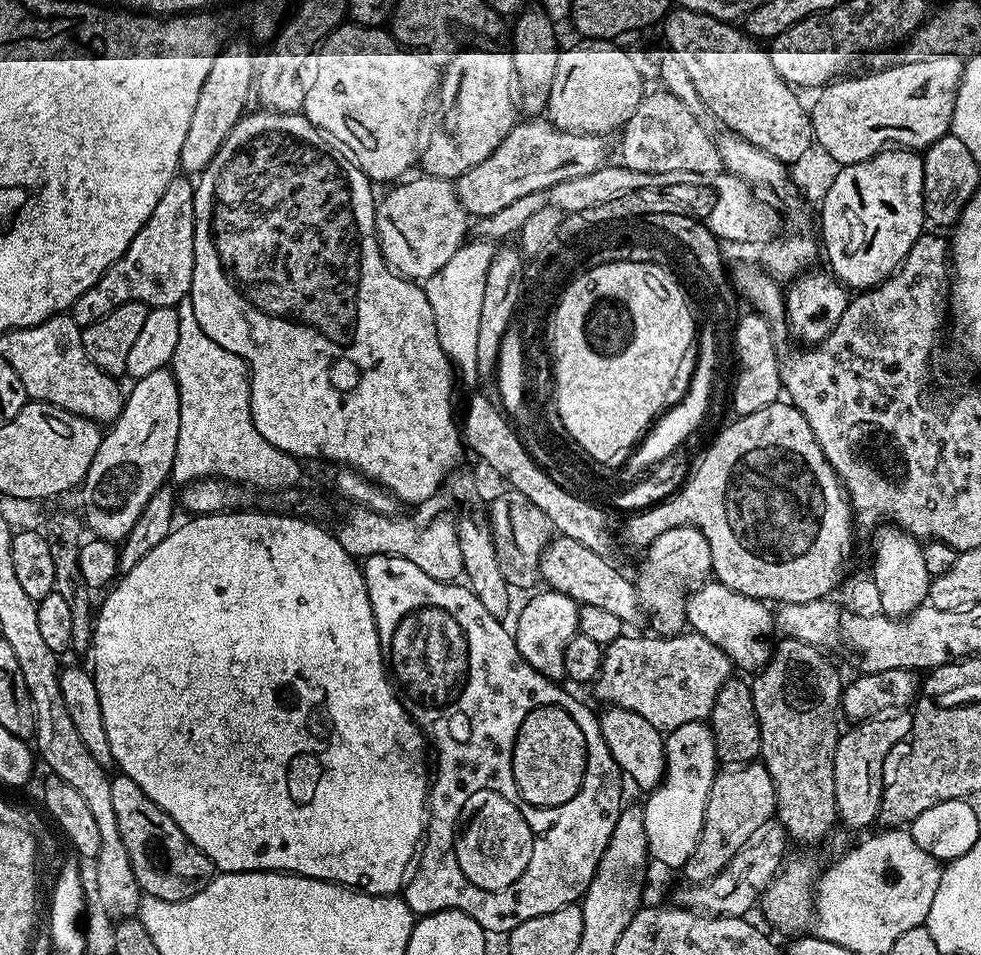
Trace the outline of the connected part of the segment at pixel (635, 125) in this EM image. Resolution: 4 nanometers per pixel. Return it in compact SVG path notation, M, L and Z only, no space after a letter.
M666 90L649 91L638 102L638 110L622 129L619 163L642 174L698 174L707 178L721 171L720 155L715 139L700 125L701 117Z

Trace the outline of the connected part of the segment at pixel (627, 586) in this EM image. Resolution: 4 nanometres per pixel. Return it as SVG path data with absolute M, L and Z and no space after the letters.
M560 536L556 541L545 547L540 557L541 581L545 580L547 587L554 592L566 594L579 605L589 604L599 609L610 610L616 614L625 625L630 626L642 613L640 595L636 592L636 585L628 580L608 561L607 555L590 550L582 542L571 540L569 536Z

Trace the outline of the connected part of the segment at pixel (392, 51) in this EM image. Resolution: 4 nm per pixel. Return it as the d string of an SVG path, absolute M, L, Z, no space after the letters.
M351 22L341 24L339 29L328 37L326 47L315 57L315 60L316 77L310 80L304 93L303 116L306 117L315 128L320 129L325 136L335 141L351 159L355 160L356 165L368 175L369 180L373 182L379 182L379 180L392 180L390 182L399 181L401 177L404 176L402 175L403 172L406 171L411 164L415 165L417 163L418 144L416 148L416 135L420 132L420 119L423 118L424 111L428 108L428 99L430 99L431 96L433 99L434 93L438 88L438 68L435 68L435 66L428 61L431 59L429 59L425 53L397 46L387 31L380 30L375 34L369 34L367 31L362 30L360 25Z

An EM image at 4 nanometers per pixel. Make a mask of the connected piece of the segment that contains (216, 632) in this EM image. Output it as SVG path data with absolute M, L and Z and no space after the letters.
M232 510L213 516L192 516L181 528L180 525L173 527L171 534L162 542L158 542L158 546L154 546L154 550L150 550L150 554L146 554L146 558L142 558L138 566L134 566L134 570L123 573L111 585L107 593L109 596L101 604L99 601L98 611L94 616L90 671L98 686L98 702L102 702L102 722L106 722L106 738L110 738L110 750L115 767L123 775L138 782L146 798L162 806L162 810L166 810L166 814L170 814L170 818L178 822L182 834L186 834L186 838L190 838L190 842L194 842L198 850L206 853L220 872L291 872L298 876L329 880L346 888L356 888L359 892L368 892L371 896L395 896L403 889L406 877L417 859L418 849L426 836L430 791L430 768L429 765L428 768L424 765L426 737L404 709L397 689L390 679L384 651L380 648L380 635L374 622L374 610L366 594L366 582L361 565L349 552L342 550L339 539L333 533L331 536L326 529L319 528L320 526L319 523L307 518L281 516L267 510Z

